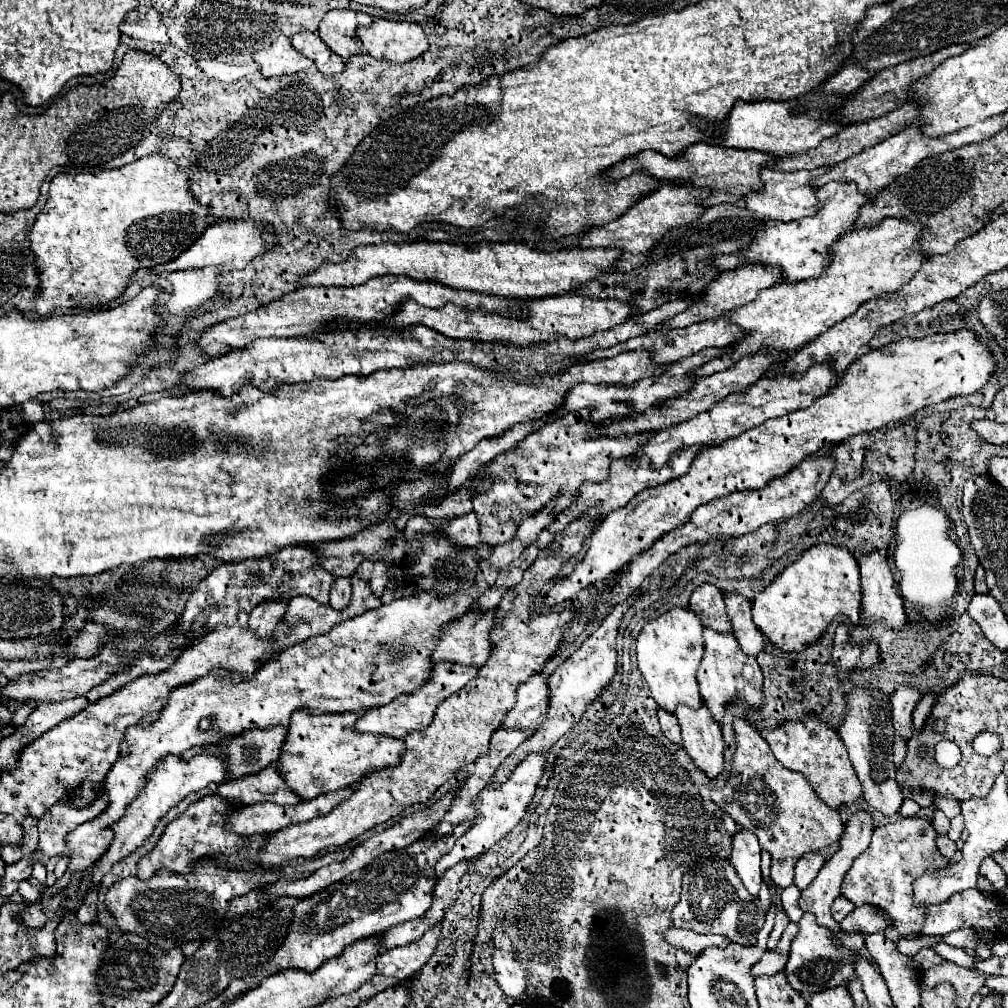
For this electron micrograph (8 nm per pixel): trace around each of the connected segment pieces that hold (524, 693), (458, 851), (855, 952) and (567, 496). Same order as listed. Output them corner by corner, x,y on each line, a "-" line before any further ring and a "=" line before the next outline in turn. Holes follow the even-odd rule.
533,675
517,689
517,705
505,715
503,727
537,729
549,711
549,685
541,675
=
543,751
543,753
529,753
517,765
517,769
511,773
511,777
503,785
499,785
499,787
487,785
479,793
479,797
475,801
475,807
479,809
479,815
475,817
475,823
463,837
457,839
455,847
437,861
437,867
435,867
437,869
437,877
441,877
449,867
457,865
459,861
467,861
467,859
473,859
473,857
485,853
491,845
495,845
499,839
503,839
523,819
523,815
527,811
527,805
531,803
531,799
535,795
535,789
537,789
541,777
543,777
545,761
547,761
547,751
=
803,913
801,921
799,921
799,931
791,943
789,961
785,967
787,981
805,999
809,999
813,993
845,985
845,981
855,977
855,963
863,955
863,951
865,951
865,941
863,941
861,931
855,931
855,933
841,931
835,937
827,927
821,927
815,921
813,913
=
581,409
563,415
557,421
539,427
519,445
515,445
513,449
517,449
517,453
513,453
513,449
505,451
489,465
485,465
485,469
489,469
489,473
493,473
497,481
493,481
489,493
477,495
473,499
473,509
479,517
483,543
489,543
493,547
499,543
509,543
517,535
521,521
539,513
553,497
557,497
555,513
565,511
575,501
575,495
579,495
581,483
605,481
609,477
609,463
613,459
631,457
641,445
645,445
645,441
649,441
649,433
593,437
593,431
605,423
593,423
589,413
589,409
-
505,461
517,461
521,469
517,469
517,473
505,473
505,469
509,467
505,465

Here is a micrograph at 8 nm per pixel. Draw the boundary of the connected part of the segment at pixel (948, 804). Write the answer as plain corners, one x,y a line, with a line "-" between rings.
935,793
935,807
941,809
949,819
953,819
953,817
957,817
961,813
959,801
955,797
943,797
939,793

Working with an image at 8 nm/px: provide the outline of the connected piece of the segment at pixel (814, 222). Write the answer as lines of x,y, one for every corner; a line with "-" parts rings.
827,183
817,191
819,201
823,207
813,217
803,217
797,221
771,221
767,223
753,239
751,247
745,251
743,257
719,257
715,263
721,271
731,271
743,263
763,263
763,265
777,265
783,267
785,281
803,281
817,277
825,267
831,263
831,247
839,237
853,227
859,217
859,211
865,203
871,201
869,193
857,189
855,183

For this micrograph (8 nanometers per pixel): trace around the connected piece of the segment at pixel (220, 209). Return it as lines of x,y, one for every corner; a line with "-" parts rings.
223,191
215,195
209,207
213,215
217,215
219,219
241,219
245,217
245,211
247,211
247,203
239,191
233,191
233,193

